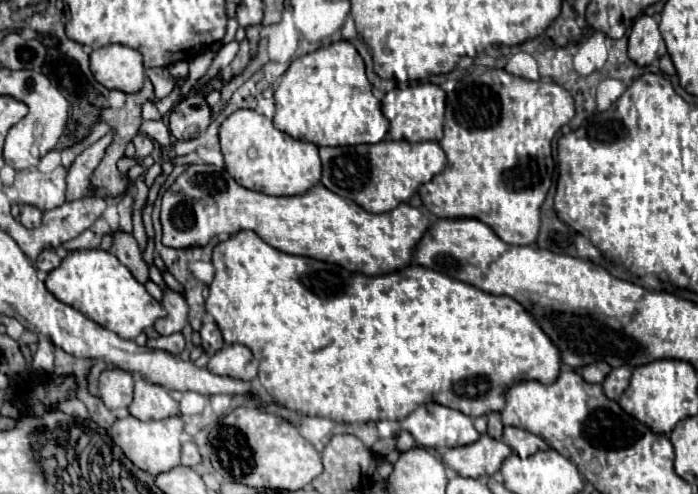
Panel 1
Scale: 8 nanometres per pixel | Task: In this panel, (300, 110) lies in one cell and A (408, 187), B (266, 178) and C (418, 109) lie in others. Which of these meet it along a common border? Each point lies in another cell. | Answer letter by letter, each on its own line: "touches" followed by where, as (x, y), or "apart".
A: touches (352, 145)
B: touches (294, 137)
C: touches (385, 116)

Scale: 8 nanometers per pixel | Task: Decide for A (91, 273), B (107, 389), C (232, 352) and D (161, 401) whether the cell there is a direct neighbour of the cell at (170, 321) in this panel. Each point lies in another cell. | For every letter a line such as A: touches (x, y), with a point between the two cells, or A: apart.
A: touches (162, 316)
B: apart
C: apart
D: apart

